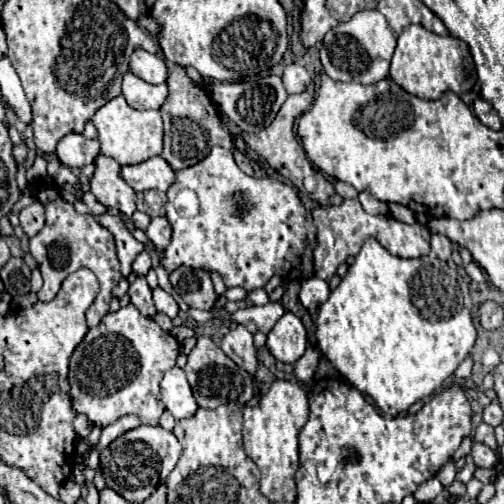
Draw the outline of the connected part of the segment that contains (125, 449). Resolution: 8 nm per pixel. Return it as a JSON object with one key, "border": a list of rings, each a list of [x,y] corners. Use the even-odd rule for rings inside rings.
{"border":[[[138,426],[124,432],[108,448],[100,452],[100,468],[104,472],[106,484],[124,496],[128,502],[144,502],[174,470],[180,458],[182,446],[176,436],[160,426]]]}

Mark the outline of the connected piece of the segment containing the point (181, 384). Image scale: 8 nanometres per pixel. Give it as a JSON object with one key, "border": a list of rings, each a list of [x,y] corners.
{"border":[[[174,366],[170,368],[160,384],[160,392],[162,392],[162,402],[168,408],[168,412],[176,418],[192,418],[194,412],[198,410],[198,404],[192,396],[192,388],[186,380],[186,374],[182,368]]]}

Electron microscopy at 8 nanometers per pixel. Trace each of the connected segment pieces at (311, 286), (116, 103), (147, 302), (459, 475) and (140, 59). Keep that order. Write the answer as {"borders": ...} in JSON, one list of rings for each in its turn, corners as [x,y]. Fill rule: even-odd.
{"borders":[[[[312,276],[312,278],[302,282],[300,302],[310,314],[314,314],[318,310],[318,306],[328,300],[328,296],[330,296],[330,288],[328,288],[326,280],[322,280],[318,276]]],[[[122,96],[106,102],[96,110],[92,122],[98,130],[98,140],[102,144],[102,154],[112,156],[122,166],[140,164],[152,156],[162,154],[162,118],[158,110],[136,110],[128,106]]],[[[138,276],[138,278],[132,280],[128,294],[132,298],[132,304],[140,310],[142,316],[148,316],[148,318],[156,316],[156,308],[154,308],[154,302],[152,302],[152,290],[150,290],[144,276]]],[[[468,454],[465,457],[466,465],[456,473],[455,479],[467,484],[472,478],[474,471],[476,469],[476,465],[473,463],[472,456]]],[[[136,48],[130,56],[130,72],[138,78],[146,80],[148,84],[162,84],[168,78],[168,70],[162,58],[156,54],[150,54],[142,48]]]]}

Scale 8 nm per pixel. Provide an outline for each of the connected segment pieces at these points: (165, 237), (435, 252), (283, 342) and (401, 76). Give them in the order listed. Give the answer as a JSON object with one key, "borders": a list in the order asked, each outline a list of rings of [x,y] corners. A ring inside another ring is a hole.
{"borders":[[[[158,216],[158,218],[152,218],[146,234],[158,248],[164,250],[170,244],[170,238],[172,238],[172,226],[170,226],[166,216]]],[[[434,234],[430,246],[432,246],[432,250],[430,250],[432,256],[436,256],[436,258],[440,258],[440,260],[448,260],[448,258],[450,258],[452,242],[450,242],[444,234]]],[[[286,312],[268,332],[266,346],[276,356],[276,360],[294,364],[306,350],[306,330],[300,318],[292,312]]],[[[412,24],[398,36],[398,46],[390,62],[390,78],[418,98],[436,100],[446,90],[456,94],[470,90],[476,82],[476,70],[466,42],[454,36],[438,36],[420,24]]]]}

